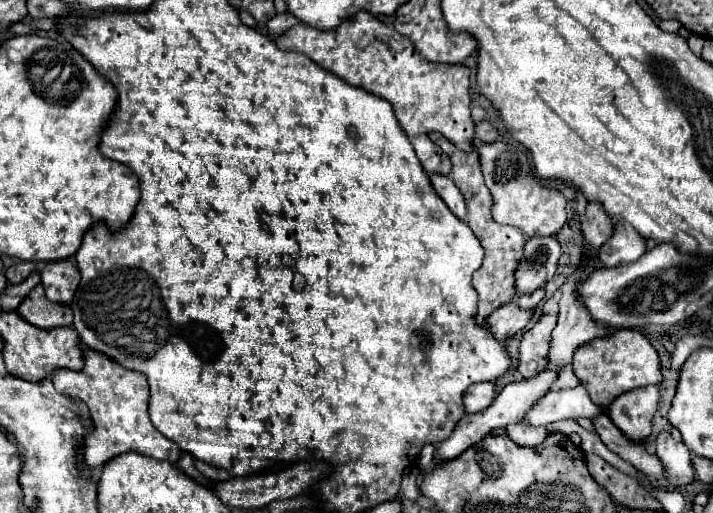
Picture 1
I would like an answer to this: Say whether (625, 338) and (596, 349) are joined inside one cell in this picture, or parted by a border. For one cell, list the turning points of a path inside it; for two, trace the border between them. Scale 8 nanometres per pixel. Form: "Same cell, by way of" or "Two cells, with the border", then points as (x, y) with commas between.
Same cell, by way of (610, 342)

